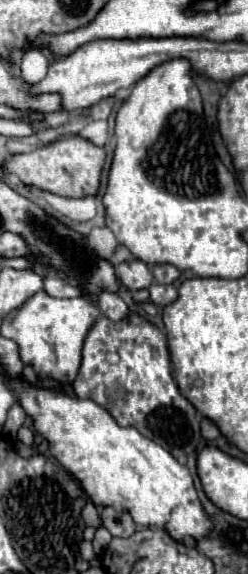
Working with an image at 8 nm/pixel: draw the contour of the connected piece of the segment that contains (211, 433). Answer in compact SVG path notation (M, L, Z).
M203 419L201 421L201 435L205 439L217 439L221 435L221 431L219 431L219 427L211 419Z

